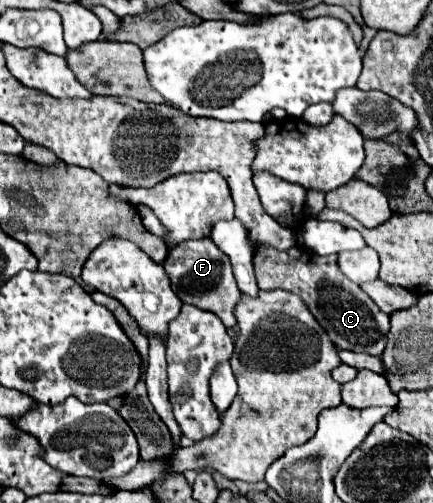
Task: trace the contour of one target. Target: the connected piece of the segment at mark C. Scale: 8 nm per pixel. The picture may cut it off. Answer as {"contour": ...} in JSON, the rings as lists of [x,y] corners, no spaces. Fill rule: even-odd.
{"contour":[[[295,246],[287,252],[263,248],[255,250],[253,264],[259,288],[267,292],[281,288],[291,294],[297,294],[337,348],[369,356],[381,356],[387,342],[389,316],[381,312],[357,284],[343,278],[335,258],[335,254],[319,256],[303,246]]]}

